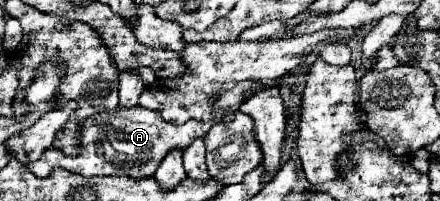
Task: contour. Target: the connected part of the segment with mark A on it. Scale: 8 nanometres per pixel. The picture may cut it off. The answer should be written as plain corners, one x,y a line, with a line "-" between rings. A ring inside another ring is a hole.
142,106
134,108
114,108
100,114
90,116
82,122
80,128
80,144
78,156
68,156
60,148
48,148
38,160
28,162
26,168
34,172
36,176
48,176
52,168
66,168
70,172
76,172
80,176
152,176
158,168
158,164
164,160
166,152
170,148
186,148
190,140
204,136
212,128
214,120
210,122
198,122
188,120
180,126
170,124
162,120
162,116
156,110
148,110

